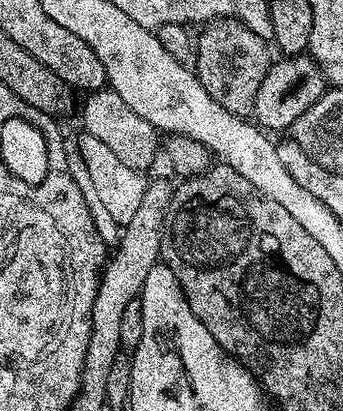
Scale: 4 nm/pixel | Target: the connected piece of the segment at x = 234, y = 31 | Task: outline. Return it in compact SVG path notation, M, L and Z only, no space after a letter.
M216 17L206 22L198 33L193 49L193 72L201 87L205 87L213 100L225 107L225 111L244 119L250 118L255 111L261 79L265 79L273 63L273 56L267 50L270 49L269 42L261 39L261 35L253 35L245 23L232 17Z

